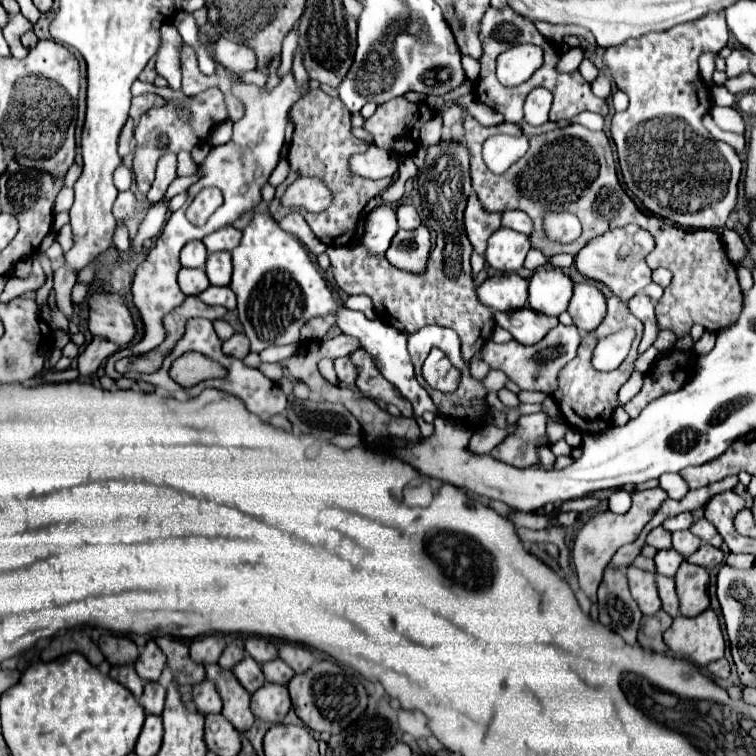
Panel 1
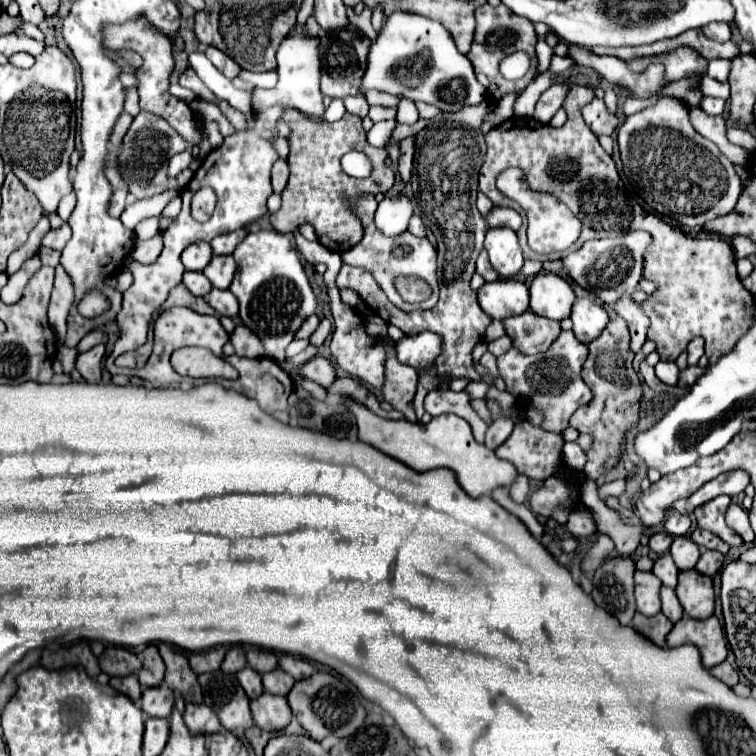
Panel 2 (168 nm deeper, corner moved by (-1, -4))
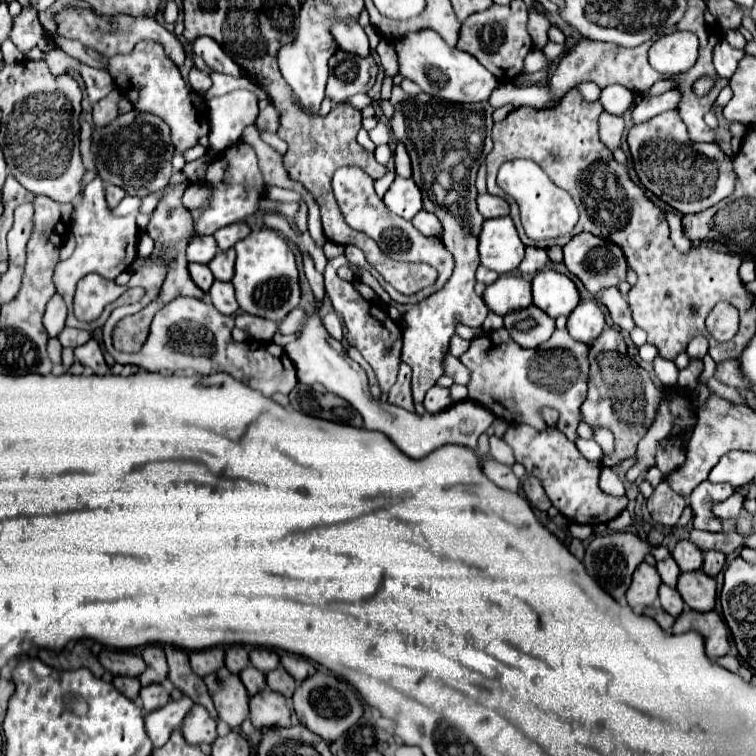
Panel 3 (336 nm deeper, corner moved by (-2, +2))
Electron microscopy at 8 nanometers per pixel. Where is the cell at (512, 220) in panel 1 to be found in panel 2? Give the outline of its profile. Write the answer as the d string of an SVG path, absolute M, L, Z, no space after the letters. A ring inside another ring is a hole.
M494 206L492 212L488 212L488 218L486 218L488 226L490 228L496 228L496 226L506 226L506 228L512 228L512 230L518 230L520 224L522 224L522 218L516 210L512 208L504 208L504 206Z

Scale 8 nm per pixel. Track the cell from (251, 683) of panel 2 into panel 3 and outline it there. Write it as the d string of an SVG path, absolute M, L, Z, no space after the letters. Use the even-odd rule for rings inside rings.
M247 666L239 676L251 696L255 696L259 690L265 688L265 674L261 670L257 670L255 666Z

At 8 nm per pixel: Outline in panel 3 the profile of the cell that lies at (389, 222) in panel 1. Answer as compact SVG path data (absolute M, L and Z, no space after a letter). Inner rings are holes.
M395 176L391 188L387 190L387 194L383 198L383 202L391 214L397 214L405 220L411 220L423 208L421 192L415 186L415 182L411 178L405 180L401 176Z

